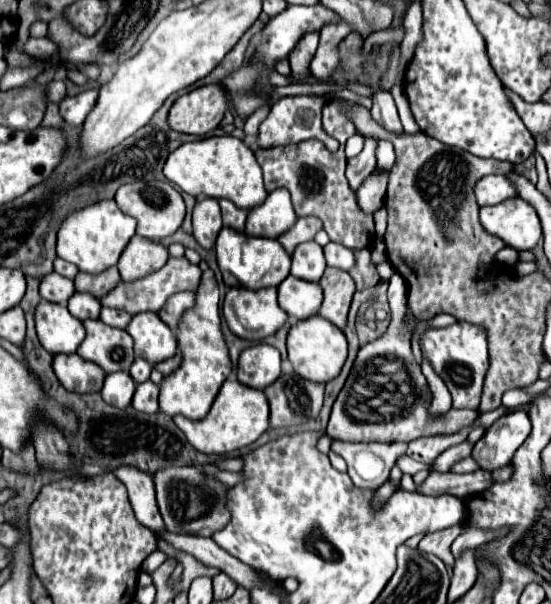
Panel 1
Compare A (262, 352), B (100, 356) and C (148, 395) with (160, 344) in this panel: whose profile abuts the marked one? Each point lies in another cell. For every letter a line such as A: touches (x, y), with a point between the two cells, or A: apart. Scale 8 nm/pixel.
A: apart
B: touches (132, 341)
C: apart

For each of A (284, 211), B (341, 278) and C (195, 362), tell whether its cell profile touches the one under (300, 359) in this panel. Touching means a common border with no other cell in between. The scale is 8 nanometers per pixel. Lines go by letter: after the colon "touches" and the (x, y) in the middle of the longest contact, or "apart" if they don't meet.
A: apart
B: touches (330, 321)
C: apart

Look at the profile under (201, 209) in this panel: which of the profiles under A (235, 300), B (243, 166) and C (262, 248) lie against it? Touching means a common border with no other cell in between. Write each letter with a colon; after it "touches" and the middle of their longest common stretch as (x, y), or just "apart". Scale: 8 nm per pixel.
A: apart
B: touches (208, 196)
C: touches (216, 238)

